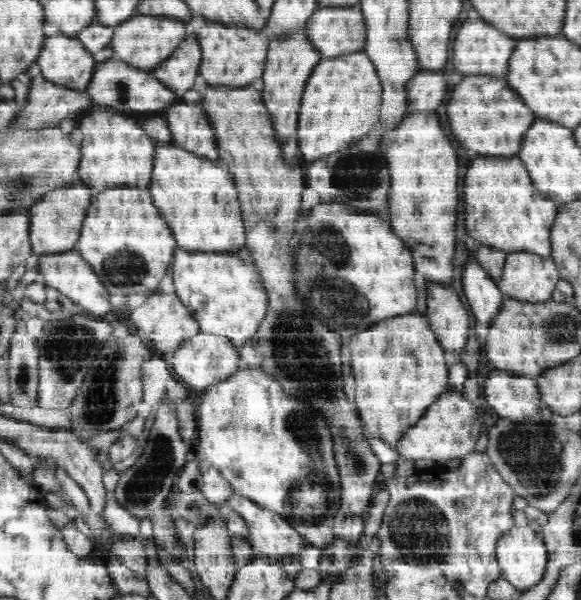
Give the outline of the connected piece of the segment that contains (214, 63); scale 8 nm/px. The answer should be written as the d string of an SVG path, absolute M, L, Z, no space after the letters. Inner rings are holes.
M193 16L193 18L194 20L185 24L186 30L192 32L202 46L200 74L208 85L243 88L250 86L254 80L262 78L270 42L265 30L250 30L243 26L224 26L202 16Z

